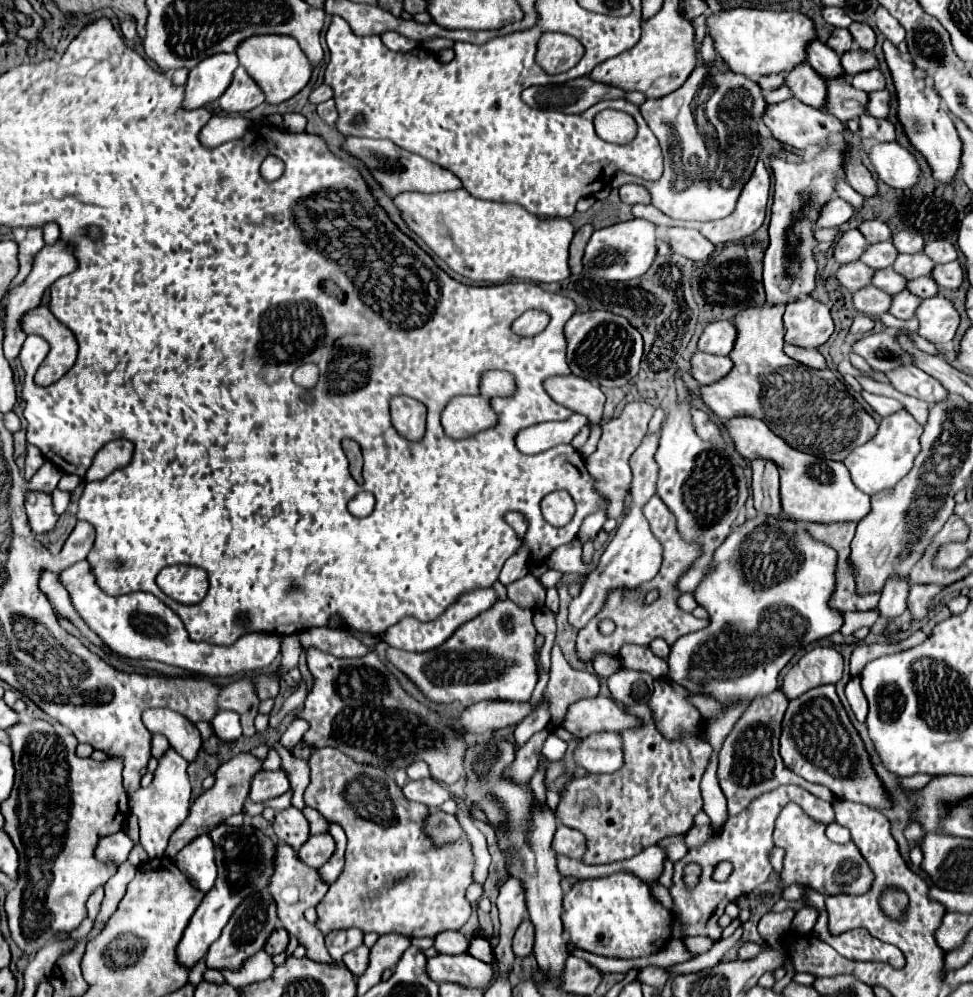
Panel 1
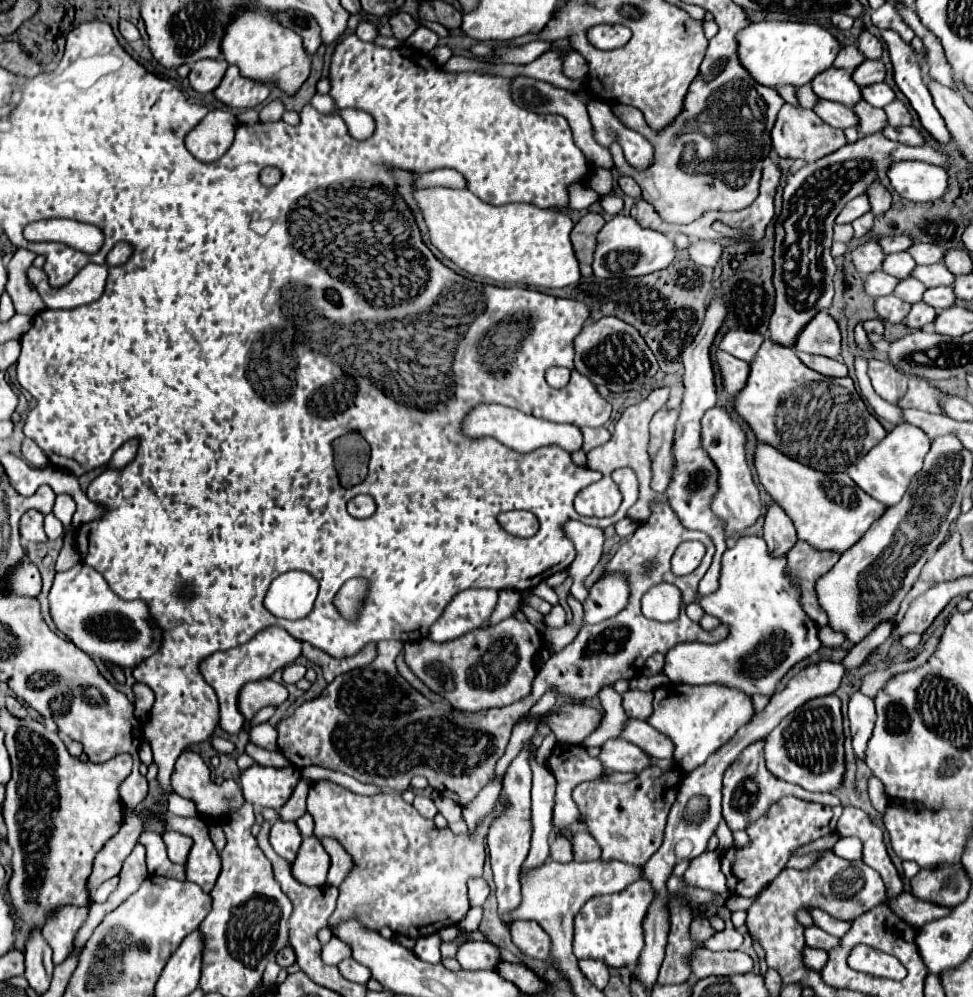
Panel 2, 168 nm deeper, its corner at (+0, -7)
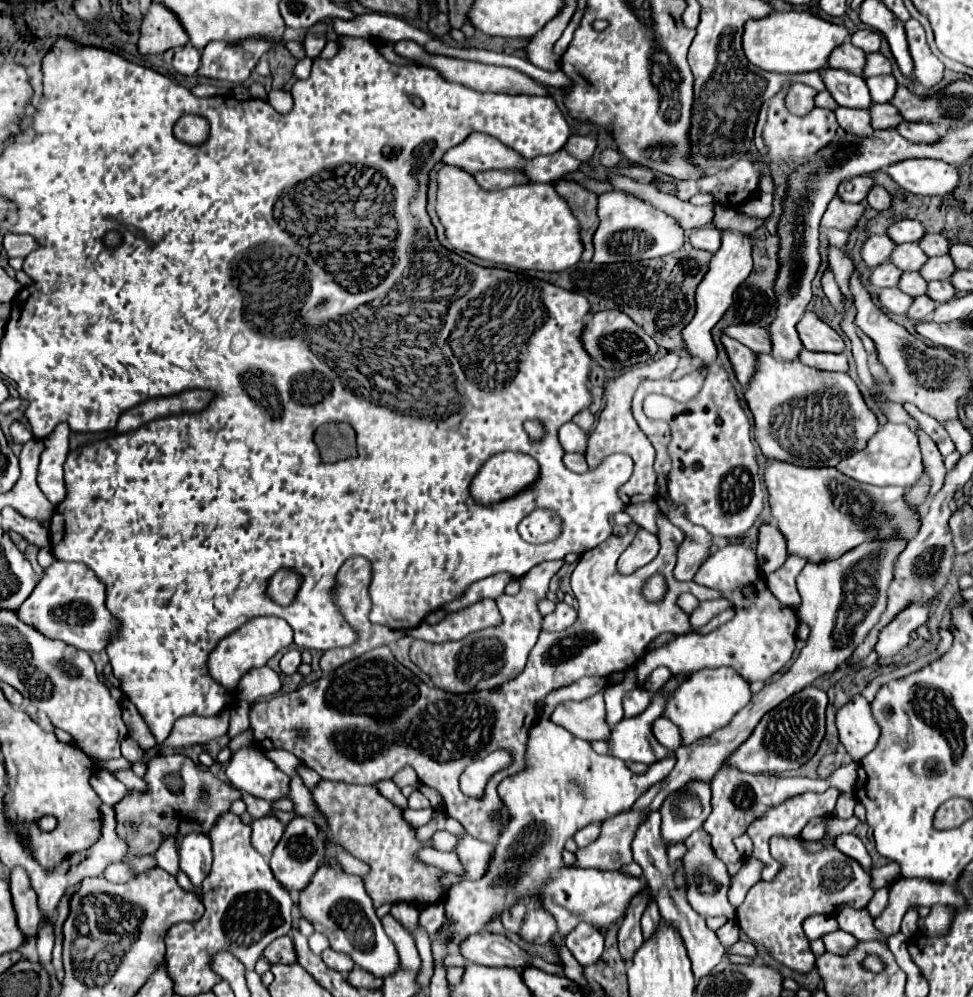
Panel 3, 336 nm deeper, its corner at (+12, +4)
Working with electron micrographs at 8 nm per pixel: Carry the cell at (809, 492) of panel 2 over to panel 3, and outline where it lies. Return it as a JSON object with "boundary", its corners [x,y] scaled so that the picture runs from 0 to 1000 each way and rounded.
{"boundary":[[[790,462],[786,486],[794,521],[809,541],[811,557],[846,565],[897,541],[926,539],[936,543],[947,527],[947,515],[930,503],[930,488],[899,488],[881,484],[858,468],[819,468]]]}

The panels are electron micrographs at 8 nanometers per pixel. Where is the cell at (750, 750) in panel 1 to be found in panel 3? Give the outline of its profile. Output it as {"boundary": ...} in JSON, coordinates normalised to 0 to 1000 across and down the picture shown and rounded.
{"boundary":[[[743,767],[737,777],[731,781],[731,817],[727,819],[727,823],[723,825],[723,831],[731,838],[733,842],[733,852],[737,856],[737,860],[747,868],[749,876],[755,878],[762,868],[766,866],[764,858],[755,852],[753,842],[764,838],[768,834],[768,829],[784,819],[784,815],[790,809],[797,809],[805,803],[809,803],[811,799],[829,795],[829,793],[848,793],[850,789],[854,789],[852,781],[831,781],[831,779],[797,779],[797,777],[774,777],[774,775],[764,775],[760,771],[751,771],[747,767]]]}

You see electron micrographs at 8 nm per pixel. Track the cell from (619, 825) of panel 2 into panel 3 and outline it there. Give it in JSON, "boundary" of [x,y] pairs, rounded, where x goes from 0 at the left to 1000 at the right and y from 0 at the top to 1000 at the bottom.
{"boundary":[[[673,813],[667,815],[665,823],[655,831],[655,838],[651,844],[651,860],[661,872],[661,880],[665,884],[669,896],[673,898],[673,906],[677,908],[679,918],[700,934],[700,942],[702,942],[708,962],[712,966],[714,984],[718,984],[720,980],[729,978],[735,968],[741,966],[741,962],[745,960],[745,950],[741,948],[739,940],[731,932],[727,932],[725,920],[720,920],[716,914],[712,914],[712,910],[706,906],[704,898],[700,894],[696,894],[696,888],[692,888],[692,872],[688,870],[690,866],[686,862],[686,846],[679,840],[679,817],[677,815],[673,815]]]}

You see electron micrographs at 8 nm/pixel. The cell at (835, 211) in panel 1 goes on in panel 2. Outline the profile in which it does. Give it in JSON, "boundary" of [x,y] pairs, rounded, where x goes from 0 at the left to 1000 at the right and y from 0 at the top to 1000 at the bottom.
{"boundary":[[[885,195],[885,197],[881,197],[881,199],[877,199],[875,203],[868,205],[868,209],[866,209],[866,213],[860,217],[858,225],[873,225],[873,223],[877,223],[879,219],[887,217],[889,213],[893,213],[893,211],[895,211],[893,201],[891,201],[889,195]]]}

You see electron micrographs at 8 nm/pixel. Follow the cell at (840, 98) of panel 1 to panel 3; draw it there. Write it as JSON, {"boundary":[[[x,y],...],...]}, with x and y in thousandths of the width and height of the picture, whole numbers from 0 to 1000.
{"boundary":[[[897,103],[893,113],[897,129],[922,129],[922,125],[928,123],[928,117],[922,113],[922,109],[916,103]]]}

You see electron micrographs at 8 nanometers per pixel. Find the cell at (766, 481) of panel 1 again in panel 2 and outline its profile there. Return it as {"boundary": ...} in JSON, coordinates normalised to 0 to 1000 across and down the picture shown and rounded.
{"boundary":[[[788,502],[786,508],[788,508],[788,514],[786,514],[784,540],[794,558],[807,558],[819,544],[819,534],[815,530],[815,524],[799,504]]]}

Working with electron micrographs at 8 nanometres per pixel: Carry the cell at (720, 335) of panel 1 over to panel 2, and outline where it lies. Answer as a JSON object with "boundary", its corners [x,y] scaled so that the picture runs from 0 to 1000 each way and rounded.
{"boundary":[[[749,331],[739,343],[739,351],[745,351],[745,353],[757,357],[760,361],[770,363],[776,357],[776,353],[780,351],[782,343],[784,343],[784,337],[778,333]]]}

